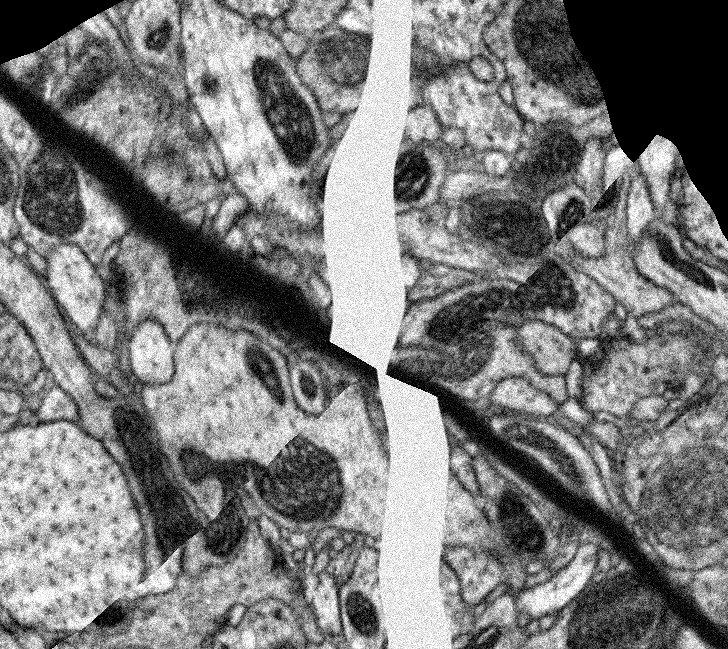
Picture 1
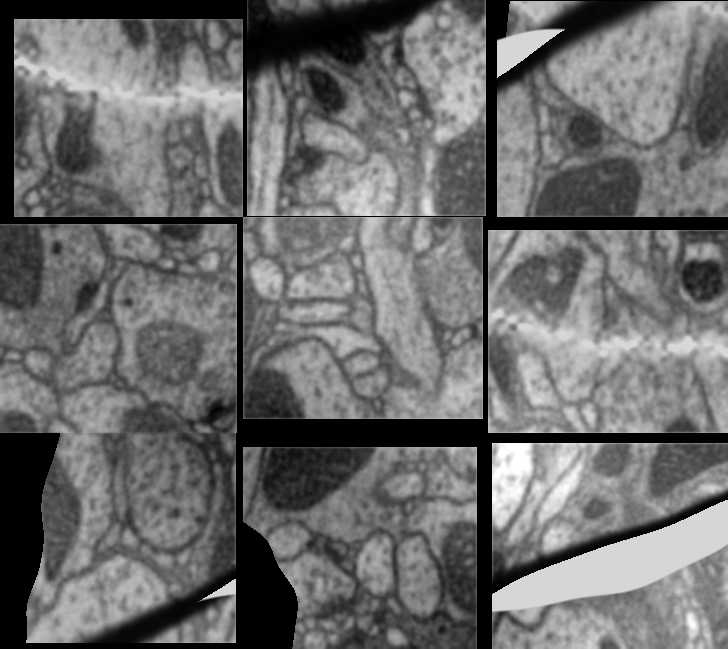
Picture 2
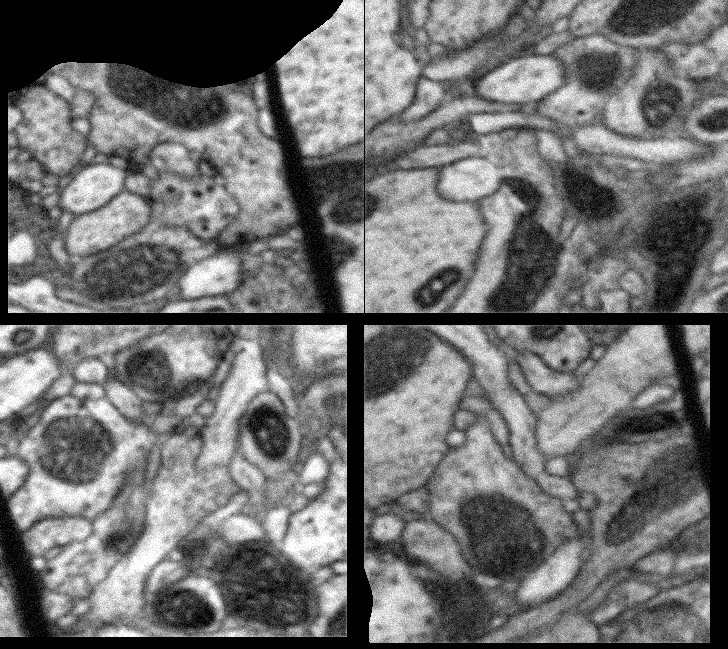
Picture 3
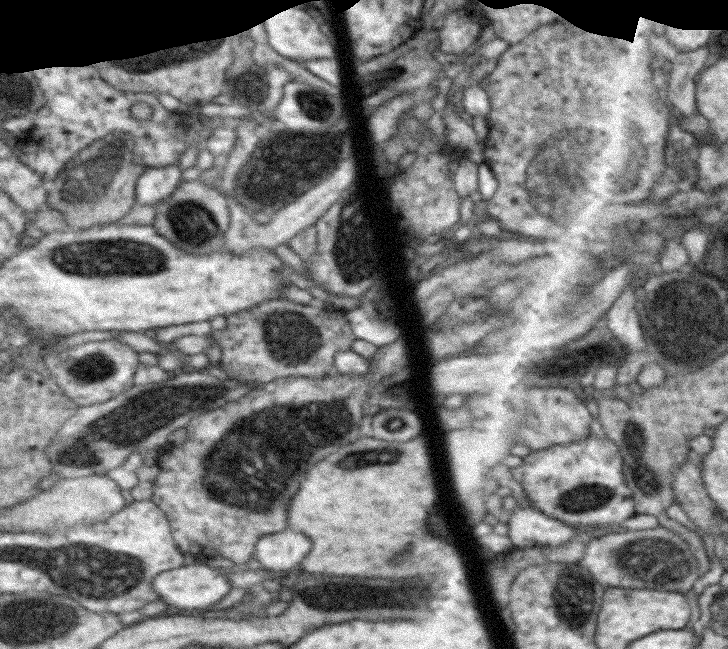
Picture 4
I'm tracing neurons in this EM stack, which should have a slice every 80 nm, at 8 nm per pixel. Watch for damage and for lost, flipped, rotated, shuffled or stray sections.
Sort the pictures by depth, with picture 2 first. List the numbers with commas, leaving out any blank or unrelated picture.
2, 3, 1, 4

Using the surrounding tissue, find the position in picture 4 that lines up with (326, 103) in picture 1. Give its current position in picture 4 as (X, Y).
(118, 224)

